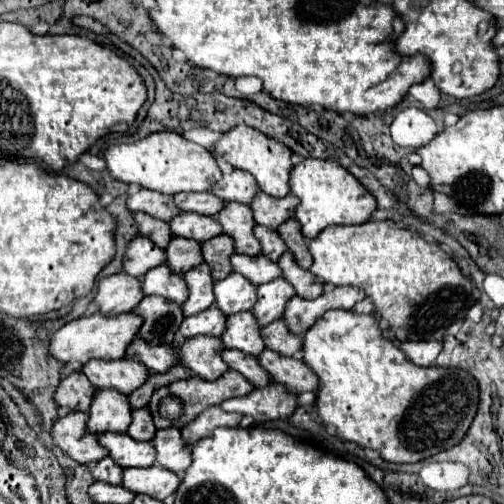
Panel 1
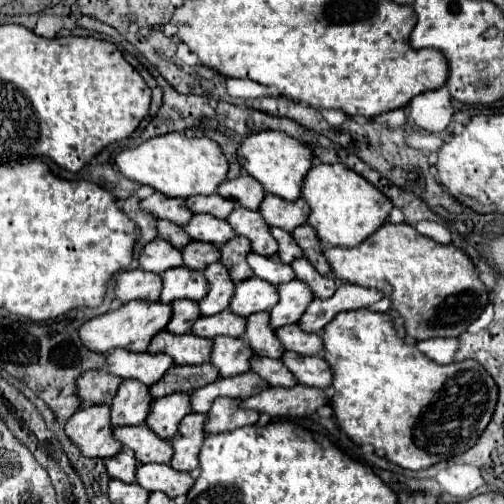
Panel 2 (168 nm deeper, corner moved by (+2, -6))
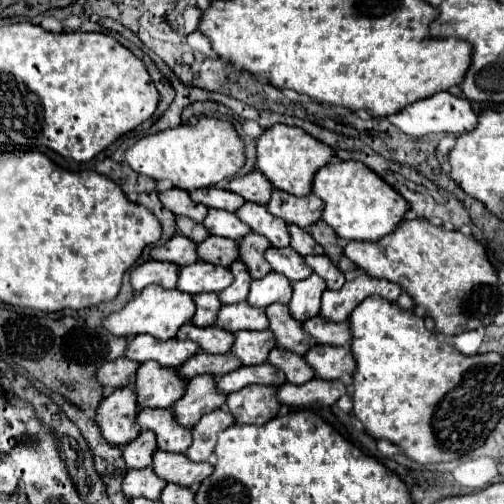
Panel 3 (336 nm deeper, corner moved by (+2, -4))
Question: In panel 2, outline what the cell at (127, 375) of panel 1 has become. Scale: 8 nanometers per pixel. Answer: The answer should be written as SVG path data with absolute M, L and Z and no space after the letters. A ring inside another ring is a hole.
M114 349L106 357L106 371L122 379L138 379L144 385L154 385L172 365L174 361L166 353L136 353L128 349Z

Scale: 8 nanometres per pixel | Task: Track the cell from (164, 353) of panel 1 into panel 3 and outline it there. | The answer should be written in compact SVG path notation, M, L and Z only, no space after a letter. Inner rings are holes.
M190 323L182 325L176 333L176 339L188 339L188 341L196 341L200 351L204 353L212 353L212 355L220 355L220 353L228 353L230 345L232 345L232 333L224 331L220 327L194 327Z

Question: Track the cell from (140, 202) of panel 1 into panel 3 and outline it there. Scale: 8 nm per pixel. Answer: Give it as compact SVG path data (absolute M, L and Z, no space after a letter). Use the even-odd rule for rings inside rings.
M168 189L168 191L162 191L160 193L160 201L166 209L170 209L174 215L184 215L196 223L200 223L206 213L208 213L208 207L204 205L196 205L190 195L184 191L184 189Z

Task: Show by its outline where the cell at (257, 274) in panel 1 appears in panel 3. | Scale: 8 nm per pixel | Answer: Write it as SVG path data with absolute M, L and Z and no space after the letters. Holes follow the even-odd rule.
M270 247L264 253L264 259L270 263L272 271L282 273L292 283L300 281L300 279L306 279L312 273L312 269L308 269L308 265L304 263L304 259L292 247L284 247L284 249Z

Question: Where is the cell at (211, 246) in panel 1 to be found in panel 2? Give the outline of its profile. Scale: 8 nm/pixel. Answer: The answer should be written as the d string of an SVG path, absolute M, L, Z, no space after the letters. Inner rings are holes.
M234 237L230 243L224 243L220 247L220 253L222 253L220 261L228 267L230 277L236 283L246 281L248 277L252 277L252 269L250 269L248 261L246 261L250 251L252 251L250 239L246 239L246 237Z

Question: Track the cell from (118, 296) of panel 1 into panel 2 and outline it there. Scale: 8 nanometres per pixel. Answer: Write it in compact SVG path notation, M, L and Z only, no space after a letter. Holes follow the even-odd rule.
M142 269L122 271L116 281L116 297L122 303L134 301L134 299L158 301L160 291L162 291L162 277Z

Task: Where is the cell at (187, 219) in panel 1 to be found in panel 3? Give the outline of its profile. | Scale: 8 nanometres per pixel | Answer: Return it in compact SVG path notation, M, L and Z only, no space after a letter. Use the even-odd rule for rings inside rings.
M208 209L208 215L202 221L202 225L210 235L228 237L234 241L240 241L250 231L250 227L242 223L234 213L222 211L222 209Z

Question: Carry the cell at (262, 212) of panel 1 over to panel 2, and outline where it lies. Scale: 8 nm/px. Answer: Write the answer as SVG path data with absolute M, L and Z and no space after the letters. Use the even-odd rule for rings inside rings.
M266 195L262 205L260 205L260 213L266 219L266 223L270 227L280 227L284 231L294 231L296 227L304 225L308 221L310 215L310 207L304 199L298 201L286 201L278 195Z

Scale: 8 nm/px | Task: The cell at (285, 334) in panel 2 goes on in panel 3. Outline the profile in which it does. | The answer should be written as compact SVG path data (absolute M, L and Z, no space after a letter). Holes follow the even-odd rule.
M312 317L302 323L304 333L316 339L318 345L332 345L332 347L346 347L350 341L350 327L348 323L332 323L324 317Z

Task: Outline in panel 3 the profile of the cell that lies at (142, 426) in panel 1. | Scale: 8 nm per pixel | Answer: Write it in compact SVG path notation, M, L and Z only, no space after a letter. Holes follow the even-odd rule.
M192 377L192 381L186 383L184 395L170 407L174 413L174 419L182 427L194 427L200 417L212 409L222 407L226 397L222 393L216 393L214 389L214 377Z

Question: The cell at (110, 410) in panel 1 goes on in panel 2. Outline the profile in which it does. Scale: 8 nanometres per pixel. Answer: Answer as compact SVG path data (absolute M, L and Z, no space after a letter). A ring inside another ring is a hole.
M128 379L120 385L116 397L112 399L112 425L114 427L122 427L122 425L138 425L142 423L148 413L150 413L150 405L152 405L152 395L150 395L150 387L136 381L136 379Z

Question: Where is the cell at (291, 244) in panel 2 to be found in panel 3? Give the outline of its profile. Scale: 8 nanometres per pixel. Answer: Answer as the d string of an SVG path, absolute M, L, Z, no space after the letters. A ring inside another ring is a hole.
M288 225L288 233L290 233L290 247L298 255L306 257L306 255L312 255L312 253L318 251L318 245L314 243L314 239L310 237L308 231L304 231L304 229L296 227L296 225Z

